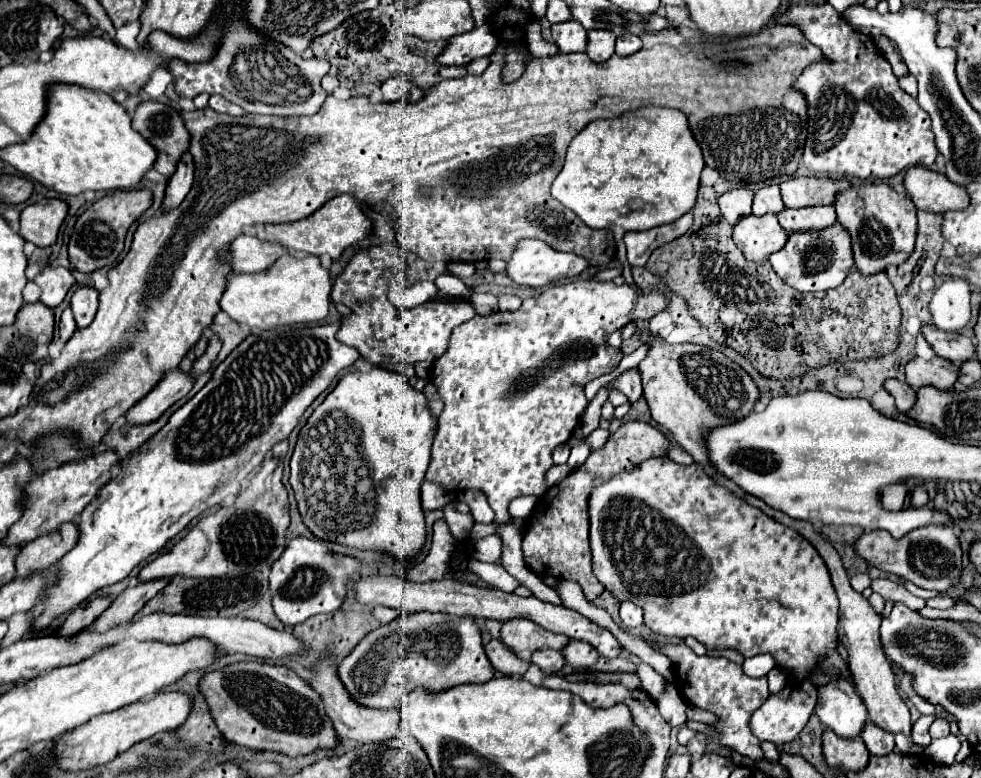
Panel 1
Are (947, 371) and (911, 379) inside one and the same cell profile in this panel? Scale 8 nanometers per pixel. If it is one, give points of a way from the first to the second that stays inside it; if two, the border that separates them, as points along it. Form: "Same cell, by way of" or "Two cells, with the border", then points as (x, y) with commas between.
Same cell, by way of (927, 369)

